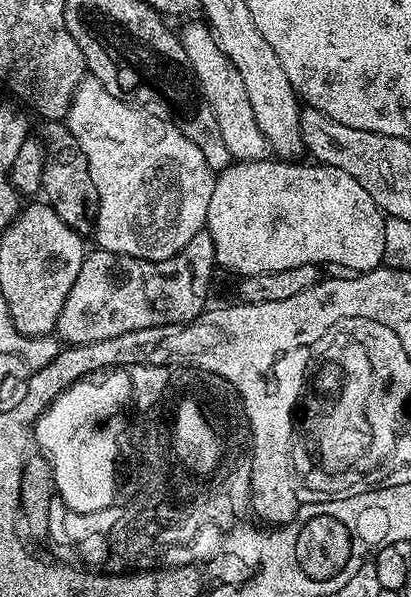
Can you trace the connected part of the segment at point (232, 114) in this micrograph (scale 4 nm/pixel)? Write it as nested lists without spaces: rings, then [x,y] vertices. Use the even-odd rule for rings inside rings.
[[[203,21],[188,23],[184,28],[179,28],[178,34],[186,49],[186,57],[194,72],[199,93],[212,110],[233,160],[258,161],[265,158],[269,154],[268,142],[266,137],[262,137],[262,131],[258,129],[254,119],[253,105],[250,103],[249,94],[246,93],[242,75],[222,53],[222,49],[218,49],[208,24]]]

